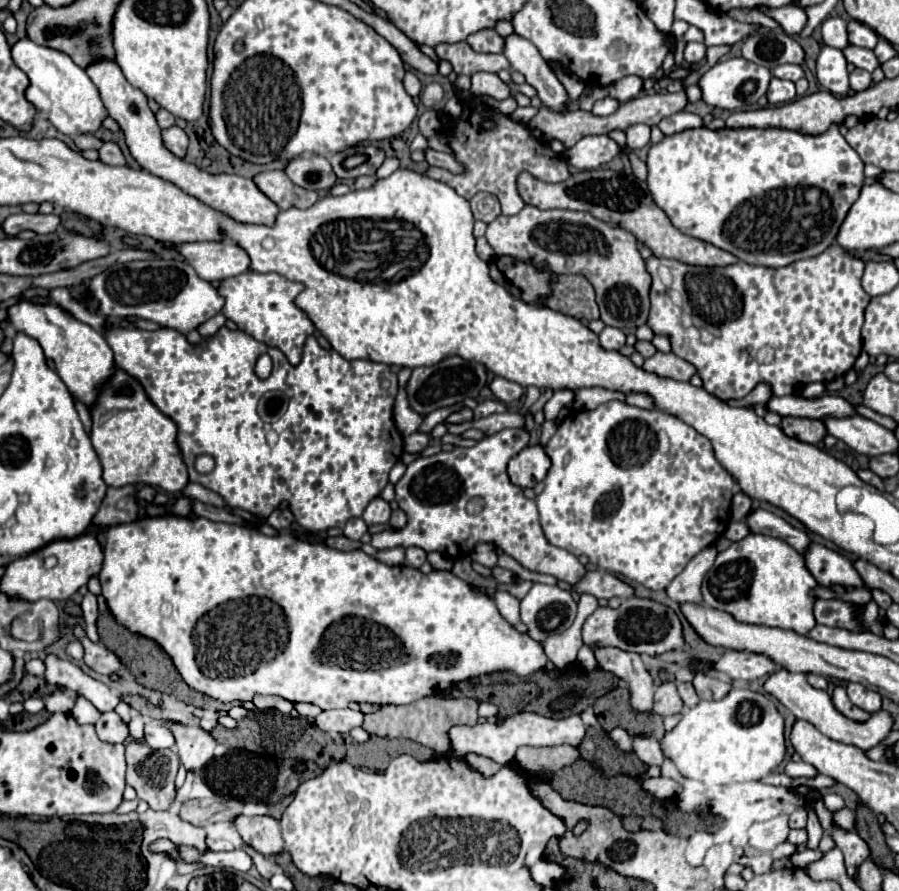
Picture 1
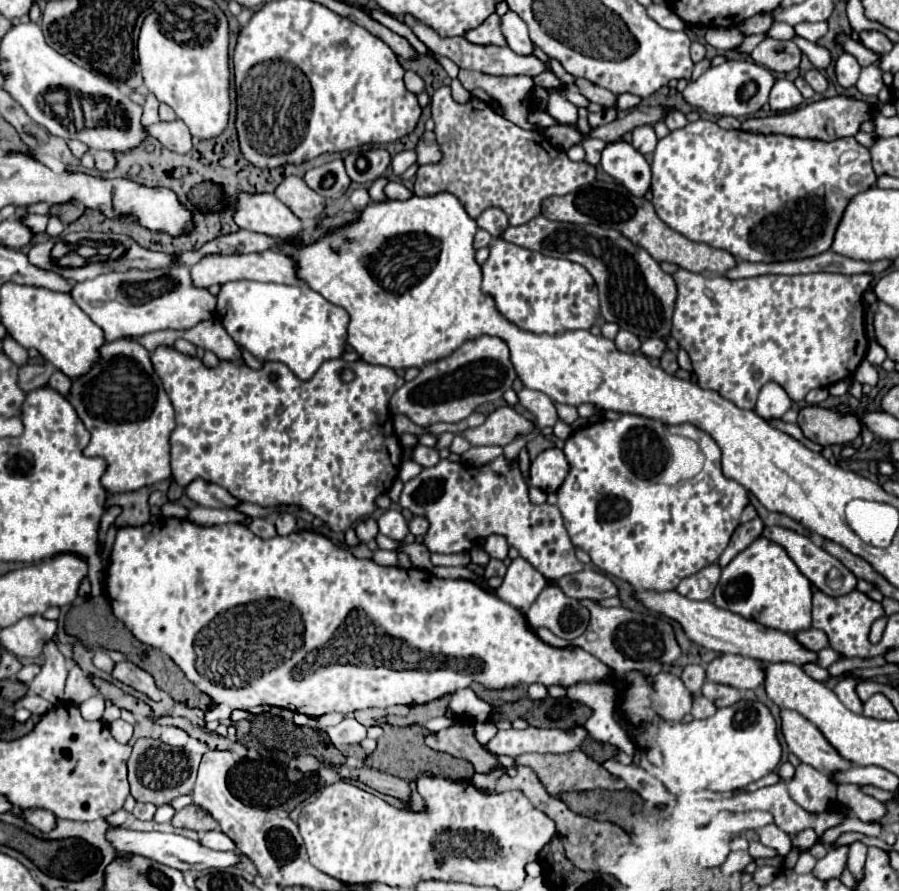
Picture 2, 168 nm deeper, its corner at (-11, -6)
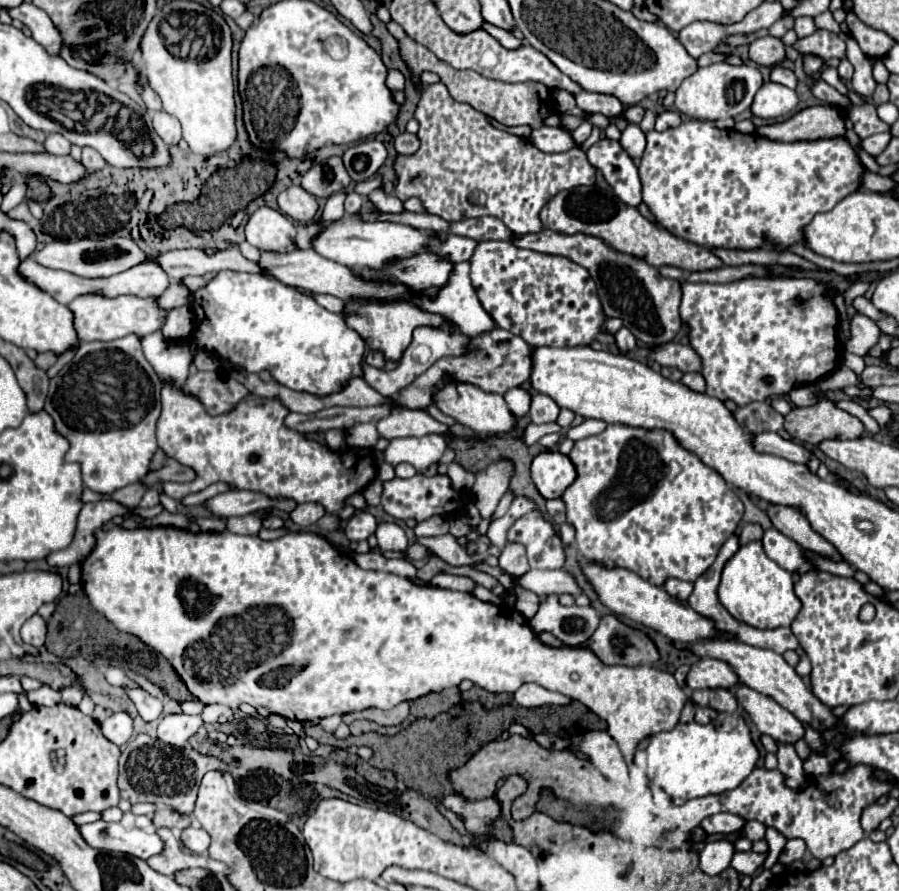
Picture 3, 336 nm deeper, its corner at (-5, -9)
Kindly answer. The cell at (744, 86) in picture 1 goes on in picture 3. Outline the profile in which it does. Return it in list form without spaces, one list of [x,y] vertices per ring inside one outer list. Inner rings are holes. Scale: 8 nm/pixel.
[[[714,63],[708,67],[700,67],[694,75],[682,81],[676,91],[676,109],[692,119],[718,121],[726,117],[736,117],[742,111],[750,109],[754,95],[762,87],[762,73],[758,67],[750,65],[730,65],[730,63]]]

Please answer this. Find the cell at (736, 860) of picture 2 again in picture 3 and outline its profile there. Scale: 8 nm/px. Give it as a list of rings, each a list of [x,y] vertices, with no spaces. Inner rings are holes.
[[[754,851],[736,853],[730,861],[730,867],[734,867],[742,875],[752,875],[764,863],[764,859],[766,859],[766,855],[760,855],[760,853],[754,853]]]

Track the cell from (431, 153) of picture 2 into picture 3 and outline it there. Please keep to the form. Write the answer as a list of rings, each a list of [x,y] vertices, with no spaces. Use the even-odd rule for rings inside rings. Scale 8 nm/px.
[[[402,133],[394,139],[394,147],[400,155],[414,155],[414,151],[418,151],[420,143],[418,143],[418,137],[412,135],[412,133]]]

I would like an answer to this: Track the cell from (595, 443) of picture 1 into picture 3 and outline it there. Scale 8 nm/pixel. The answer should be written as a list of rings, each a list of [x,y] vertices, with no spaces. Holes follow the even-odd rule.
[[[608,425],[602,433],[574,443],[568,457],[574,463],[578,477],[562,495],[566,505],[566,523],[576,529],[576,549],[586,561],[602,559],[602,563],[618,563],[618,567],[626,567],[658,587],[672,577],[684,581],[698,579],[714,563],[724,541],[734,535],[744,513],[742,501],[726,481],[712,467],[704,465],[698,455],[686,451],[668,431],[664,433],[662,449],[664,447],[666,457],[662,459],[646,429]],[[670,461],[678,461],[682,471],[670,483],[664,483],[662,467]]]

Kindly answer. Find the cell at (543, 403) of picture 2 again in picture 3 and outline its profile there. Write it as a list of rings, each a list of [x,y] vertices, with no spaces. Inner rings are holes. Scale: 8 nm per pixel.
[[[538,393],[538,395],[532,395],[528,417],[532,419],[532,423],[550,423],[550,421],[556,421],[558,411],[560,407],[554,403],[554,399]]]

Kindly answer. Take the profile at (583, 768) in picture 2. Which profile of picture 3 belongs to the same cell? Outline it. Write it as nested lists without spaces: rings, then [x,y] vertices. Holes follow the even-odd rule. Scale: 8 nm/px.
[[[514,735],[506,741],[500,739],[500,741],[486,743],[476,755],[470,757],[470,761],[464,767],[452,771],[450,779],[456,793],[468,799],[486,799],[494,795],[496,783],[510,775],[522,775],[528,781],[528,791],[522,797],[518,797],[512,805],[514,819],[526,819],[536,811],[536,803],[540,801],[542,789],[550,789],[556,797],[562,797],[574,803],[582,801],[582,803],[596,803],[596,805],[618,805],[616,785],[610,783],[588,761],[582,761],[566,751],[544,749],[534,739],[522,737],[522,735]]]

